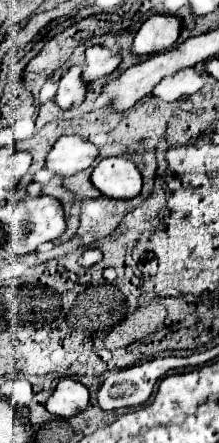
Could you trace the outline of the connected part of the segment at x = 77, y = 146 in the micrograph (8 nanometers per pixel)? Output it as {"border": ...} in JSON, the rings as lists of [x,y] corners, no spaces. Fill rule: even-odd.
{"border":[[[60,137],[50,153],[46,155],[46,169],[54,175],[70,177],[78,171],[88,169],[98,155],[96,145],[88,143],[82,137]]]}

